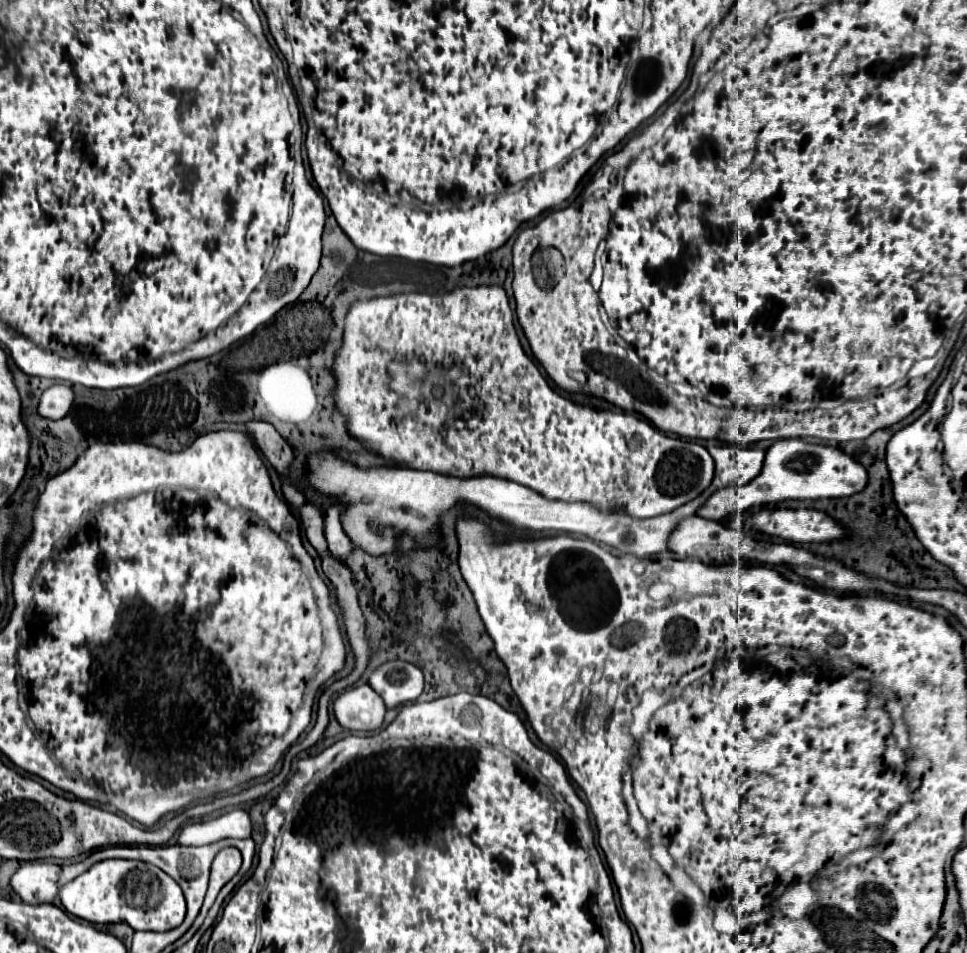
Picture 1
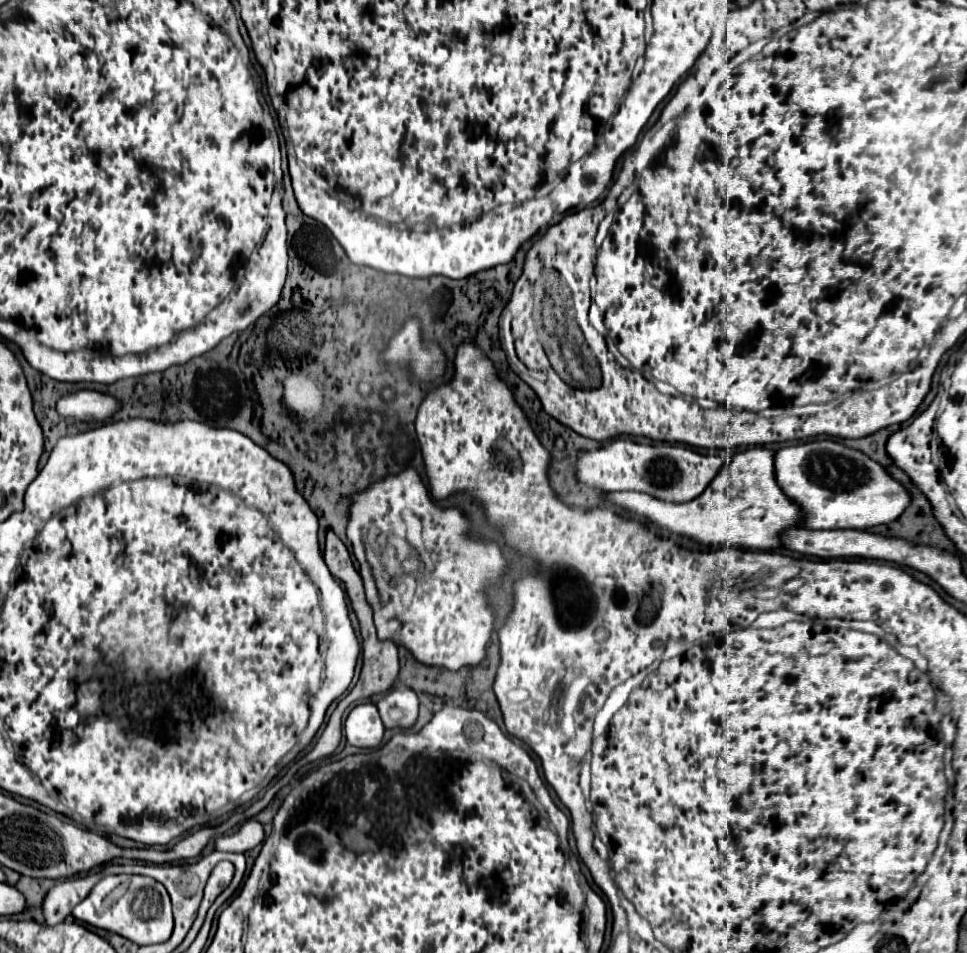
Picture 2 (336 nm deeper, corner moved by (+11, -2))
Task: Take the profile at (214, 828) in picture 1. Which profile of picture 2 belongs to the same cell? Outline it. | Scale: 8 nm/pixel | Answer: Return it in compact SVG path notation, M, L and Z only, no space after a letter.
M247 819L235 833L219 835L215 839L217 851L245 853L263 841L263 825L257 819Z

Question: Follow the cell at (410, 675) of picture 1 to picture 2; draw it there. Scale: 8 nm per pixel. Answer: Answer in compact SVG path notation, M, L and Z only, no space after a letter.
M393 687L389 689L377 703L383 725L387 729L407 729L415 723L419 711L419 699L409 687Z

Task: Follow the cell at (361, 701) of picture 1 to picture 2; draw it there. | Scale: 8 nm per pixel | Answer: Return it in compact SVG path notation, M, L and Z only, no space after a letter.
M359 703L357 707L351 709L345 721L347 743L361 749L371 749L381 743L383 733L385 733L385 727L381 723L375 703Z

